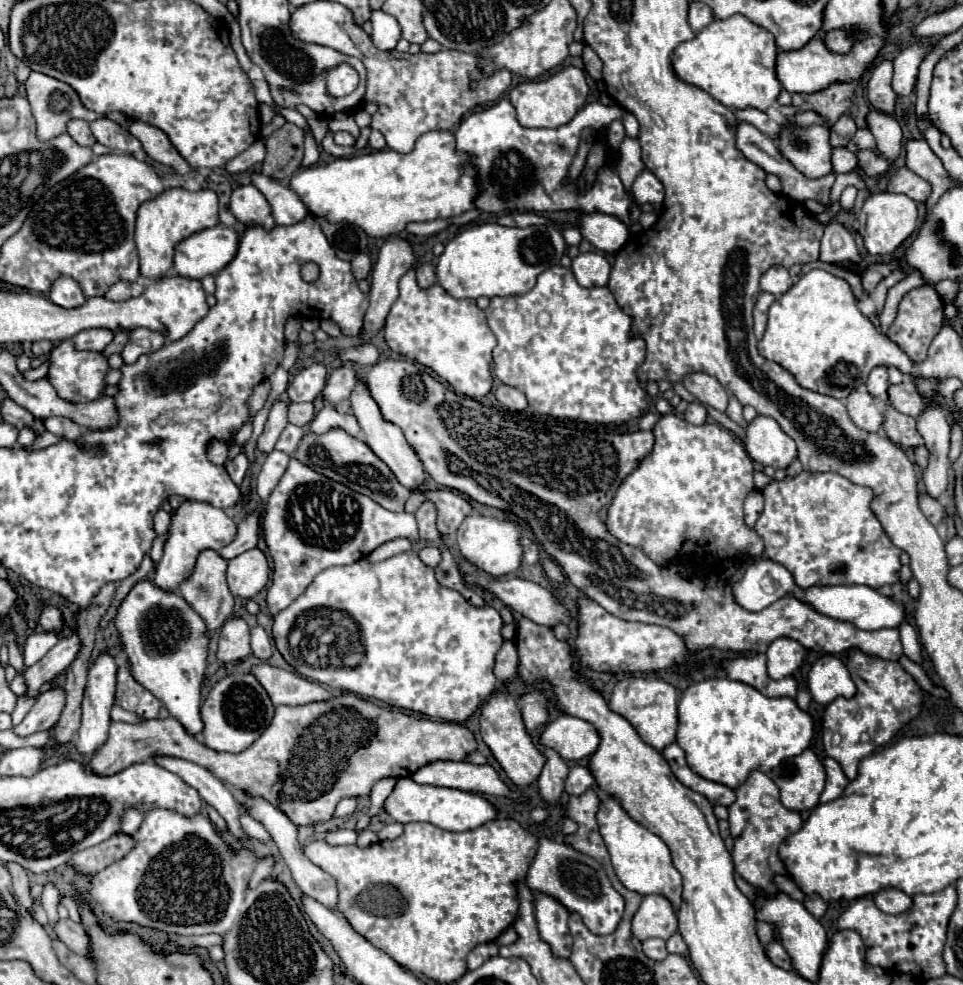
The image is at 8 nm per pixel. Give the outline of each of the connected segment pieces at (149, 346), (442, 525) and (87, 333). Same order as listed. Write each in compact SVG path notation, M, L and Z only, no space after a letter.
M136 328L128 336L128 342L122 350L122 360L124 360L124 364L134 364L138 360L138 356L156 352L158 348L162 348L164 342L166 342L166 338L158 336L158 332L150 332L146 328Z
M434 490L434 492L412 492L406 502L406 512L416 512L424 500L432 500L438 510L438 530L442 536L454 534L462 520L470 514L472 506L464 496L452 490Z
M96 328L96 330L82 330L82 332L78 332L72 338L72 342L74 342L76 350L102 352L102 348L106 348L112 338L114 338L114 332L106 332L104 328Z

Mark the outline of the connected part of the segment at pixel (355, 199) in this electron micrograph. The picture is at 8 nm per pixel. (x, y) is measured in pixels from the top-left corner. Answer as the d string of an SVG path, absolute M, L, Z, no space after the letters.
M436 130L418 138L416 148L410 154L398 154L394 150L378 150L368 154L354 154L350 158L336 158L322 166L302 168L290 178L288 188L300 196L308 212L316 218L324 218L332 224L348 222L362 228L372 238L388 238L400 234L408 222L430 222L436 218L454 218L474 208L474 172L476 168L464 168L468 156L462 156L454 148L454 134Z

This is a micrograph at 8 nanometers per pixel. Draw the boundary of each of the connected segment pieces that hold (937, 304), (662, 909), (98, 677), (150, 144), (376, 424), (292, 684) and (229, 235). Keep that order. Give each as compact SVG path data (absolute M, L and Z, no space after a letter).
M920 286L914 288L910 292L904 294L904 298L900 300L898 306L898 316L890 326L890 340L896 342L914 362L922 362L926 358L928 346L934 340L934 336L940 332L942 328L942 318L944 318L944 302L942 298L936 294L934 288L930 286Z
M660 894L644 896L632 920L632 932L638 940L648 940L654 936L668 940L678 932L678 920L672 902Z
M102 652L96 662L90 668L88 674L88 684L84 692L84 702L82 702L82 726L78 730L78 740L76 740L76 750L80 754L94 754L98 748L102 748L108 740L108 726L110 726L110 708L114 706L114 688L116 688L116 660Z
M134 120L128 126L128 130L130 130L132 136L136 136L142 142L142 148L146 150L146 154L152 160L174 168L178 174L188 174L190 172L188 162L178 154L178 150L172 146L168 136L160 128L154 128L154 126L146 124L146 122Z
M358 380L356 388L350 396L350 402L352 402L354 416L356 416L362 432L364 432L364 440L372 448L372 452L394 472L394 476L398 478L398 482L402 486L406 486L408 490L420 490L426 482L426 472L424 472L424 466L422 466L420 458L416 456L412 446L406 442L402 430L398 426L382 420L382 414L378 412L378 404L374 404L374 400L370 400L370 392L368 392L364 380Z
M266 662L252 666L250 674L264 686L274 706L298 706L330 698L330 692L322 684L306 680L296 672L270 666Z
M214 226L182 240L174 254L174 272L186 278L204 278L224 270L238 252L240 236L234 228Z

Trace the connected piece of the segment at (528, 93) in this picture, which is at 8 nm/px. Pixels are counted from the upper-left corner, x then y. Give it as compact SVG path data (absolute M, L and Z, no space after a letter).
M568 66L548 80L540 82L522 82L508 94L512 106L516 108L518 122L524 128L558 128L562 124L568 124L576 112L586 104L588 98L588 84L584 78L584 72L576 66Z

